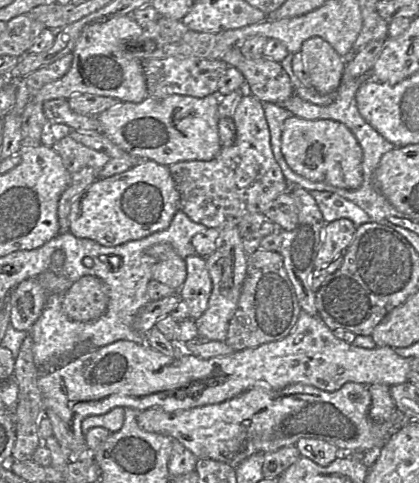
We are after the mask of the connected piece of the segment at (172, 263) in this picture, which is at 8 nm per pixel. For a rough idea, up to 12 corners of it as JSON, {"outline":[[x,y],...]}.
{"outline":[[155,244],[146,254],[157,261],[152,280],[179,290],[184,259],[172,245]]}

